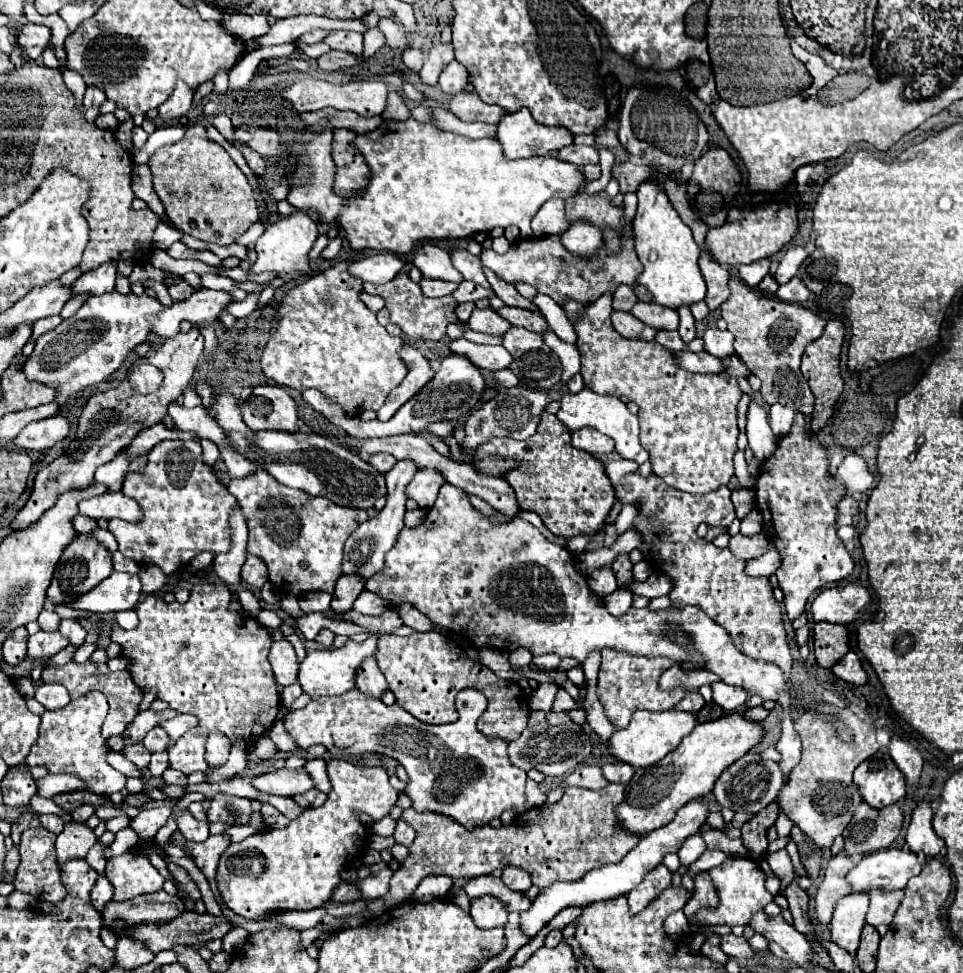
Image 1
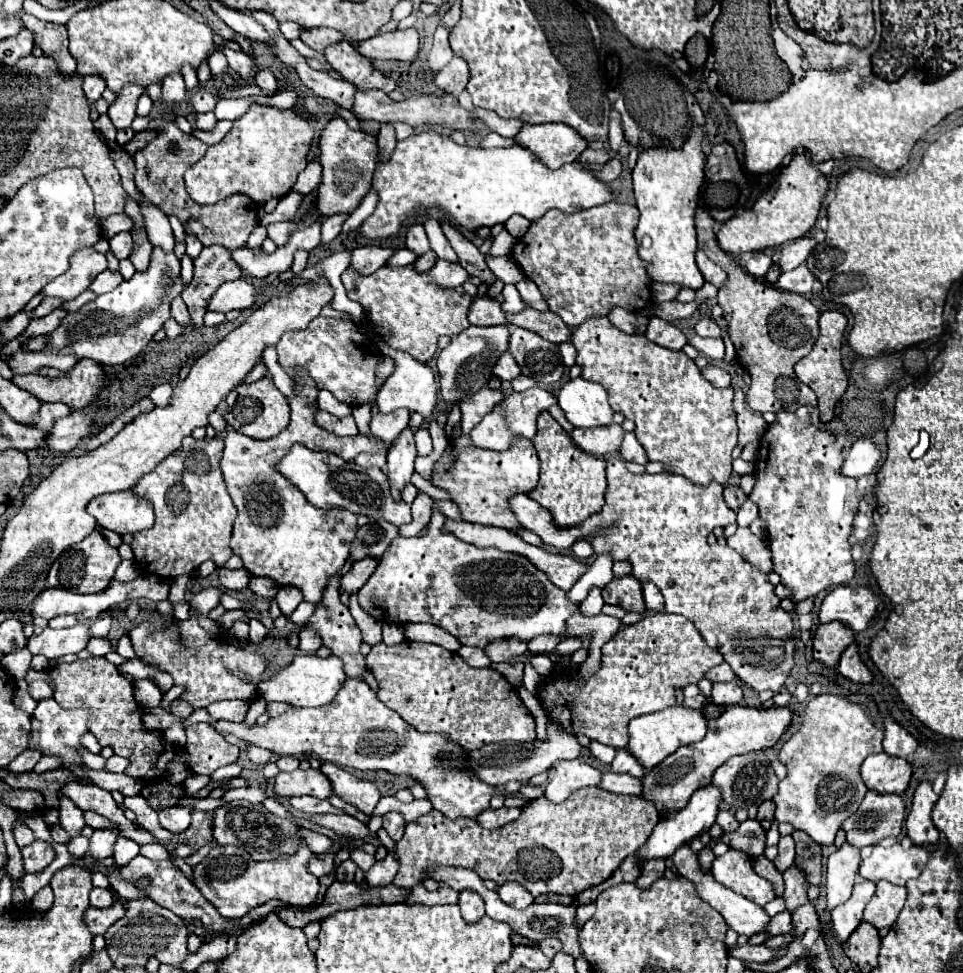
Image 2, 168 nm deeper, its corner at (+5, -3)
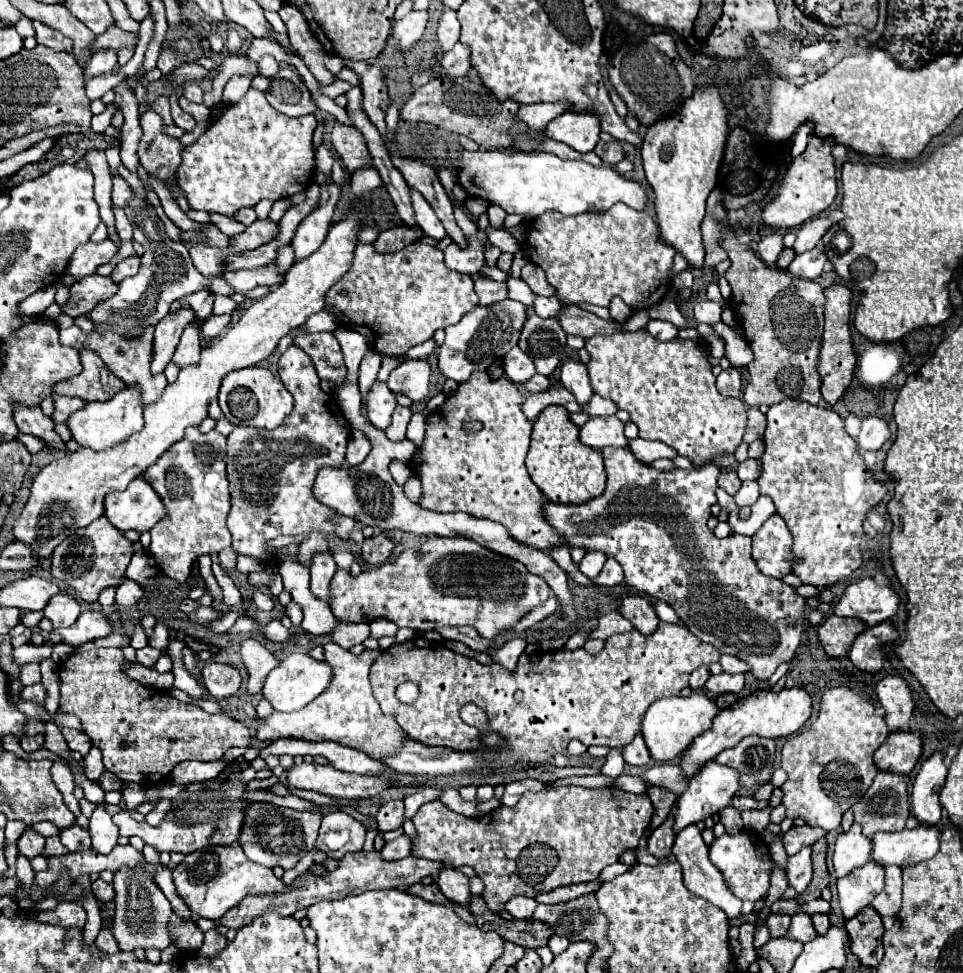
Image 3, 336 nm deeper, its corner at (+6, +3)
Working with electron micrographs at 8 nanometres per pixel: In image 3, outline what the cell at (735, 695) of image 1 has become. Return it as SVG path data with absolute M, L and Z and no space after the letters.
M720 673L720 675L710 675L710 679L704 685L710 693L740 693L744 687L744 675L732 675L732 673Z

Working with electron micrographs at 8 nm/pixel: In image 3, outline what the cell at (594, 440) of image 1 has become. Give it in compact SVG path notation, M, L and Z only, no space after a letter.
M616 415L588 419L588 423L580 427L580 441L592 449L604 449L608 445L628 447L624 423Z

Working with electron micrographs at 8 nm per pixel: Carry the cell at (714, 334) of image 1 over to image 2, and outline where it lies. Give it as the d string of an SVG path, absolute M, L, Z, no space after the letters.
M703 317L697 325L695 325L695 331L699 337L713 337L713 339L721 339L721 327L711 321L709 317Z

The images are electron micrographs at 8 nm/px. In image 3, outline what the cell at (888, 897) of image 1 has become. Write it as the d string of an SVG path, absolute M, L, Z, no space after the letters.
M896 865L886 867L886 887L880 895L874 897L872 907L884 915L896 915L902 903L902 871Z

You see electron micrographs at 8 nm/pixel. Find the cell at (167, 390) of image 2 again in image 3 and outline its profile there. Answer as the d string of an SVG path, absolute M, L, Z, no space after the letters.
M72 325L68 329L60 329L60 343L68 345L68 347L74 347L74 349L92 349L94 353L98 353L98 357L106 363L106 367L118 379L122 379L126 383L126 387L136 387L140 391L140 395L142 395L140 403L142 405L154 403L162 395L162 391L166 387L164 373L160 373L160 375L152 375L150 373L150 361L152 361L152 357L148 353L152 353L152 347L154 347L154 327L146 327L146 331L142 335L128 337L128 335L120 335L116 331L92 331L92 333L84 333L80 327Z

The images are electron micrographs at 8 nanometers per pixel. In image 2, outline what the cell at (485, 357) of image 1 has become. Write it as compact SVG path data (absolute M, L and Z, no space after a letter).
M503 353L503 355L497 359L497 363L493 365L493 375L499 377L499 379L505 379L505 381L515 379L519 373L521 373L521 371L519 371L519 365L517 365L517 361L515 361L509 353Z

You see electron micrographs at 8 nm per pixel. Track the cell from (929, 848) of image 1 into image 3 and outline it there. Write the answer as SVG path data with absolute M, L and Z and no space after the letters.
M936 751L932 757L928 757L914 781L912 787L912 813L920 823L934 825L940 821L940 789L946 781L946 765L944 765L944 753Z

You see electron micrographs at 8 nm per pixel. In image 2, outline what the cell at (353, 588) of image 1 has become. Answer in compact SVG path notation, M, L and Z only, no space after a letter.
M361 559L361 563L353 563L351 569L341 577L341 593L357 593L361 585L365 585L365 581L373 575L377 567L377 559Z

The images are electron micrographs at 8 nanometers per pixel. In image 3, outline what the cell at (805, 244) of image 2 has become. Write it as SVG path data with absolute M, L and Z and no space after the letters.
M814 217L814 219L808 219L800 225L798 229L798 237L796 237L796 243L794 243L794 251L800 255L808 249L814 249L816 243L824 237L824 233L832 227L832 219L830 217Z

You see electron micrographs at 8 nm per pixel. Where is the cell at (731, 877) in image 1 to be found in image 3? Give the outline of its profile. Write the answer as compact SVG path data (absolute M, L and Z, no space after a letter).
M742 829L736 835L724 833L722 837L716 837L710 845L710 861L720 869L724 875L724 881L728 889L742 901L760 901L766 897L768 887L770 887L770 875L774 869L774 861L770 857L768 845L756 831Z

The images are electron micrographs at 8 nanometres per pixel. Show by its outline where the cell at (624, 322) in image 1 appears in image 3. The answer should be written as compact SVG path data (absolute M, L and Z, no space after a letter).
M612 297L608 309L610 309L610 317L612 317L614 321L618 321L618 323L628 321L630 315L632 315L632 309L630 309L630 307L620 299L620 297Z

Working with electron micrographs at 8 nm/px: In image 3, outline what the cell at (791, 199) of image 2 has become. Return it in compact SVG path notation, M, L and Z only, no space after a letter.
M808 137L808 147L806 151L792 161L788 167L782 187L778 191L778 197L768 203L764 209L764 223L770 227L782 227L782 229L792 229L806 219L816 217L818 213L826 211L832 201L836 199L836 177L834 177L834 157L832 157L832 147L836 145L834 139L830 137Z

